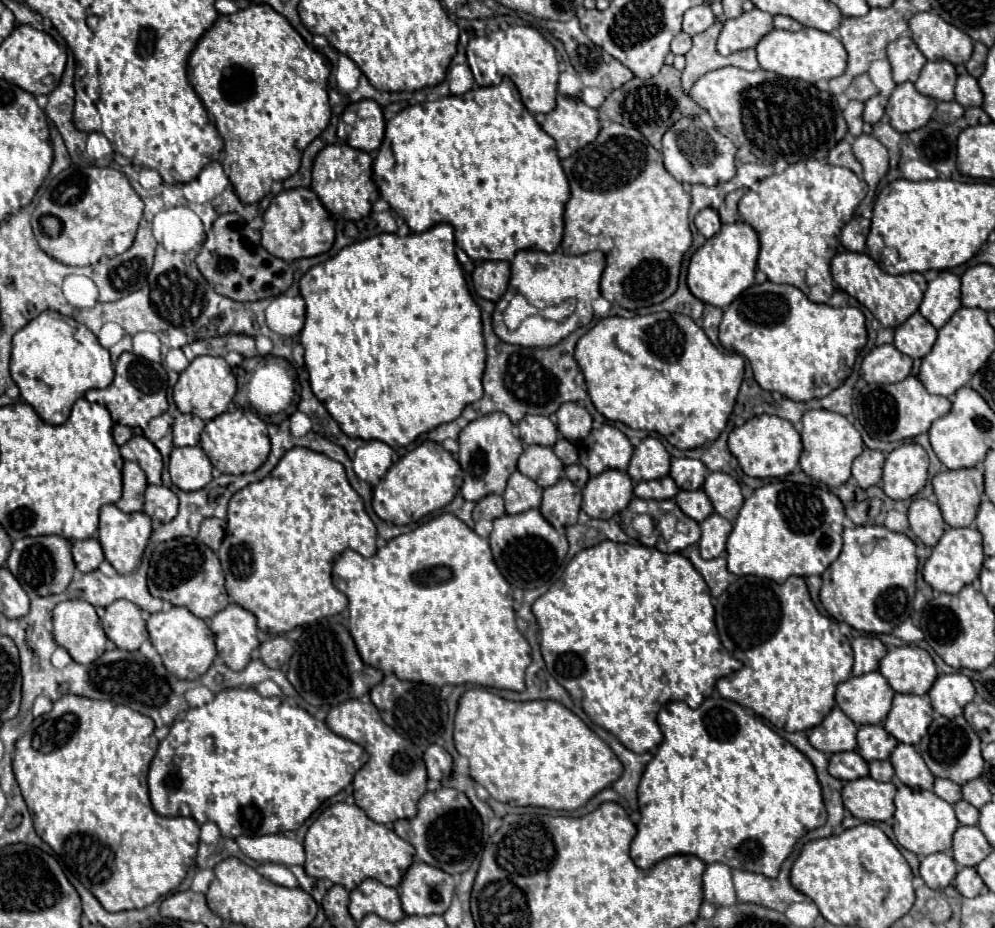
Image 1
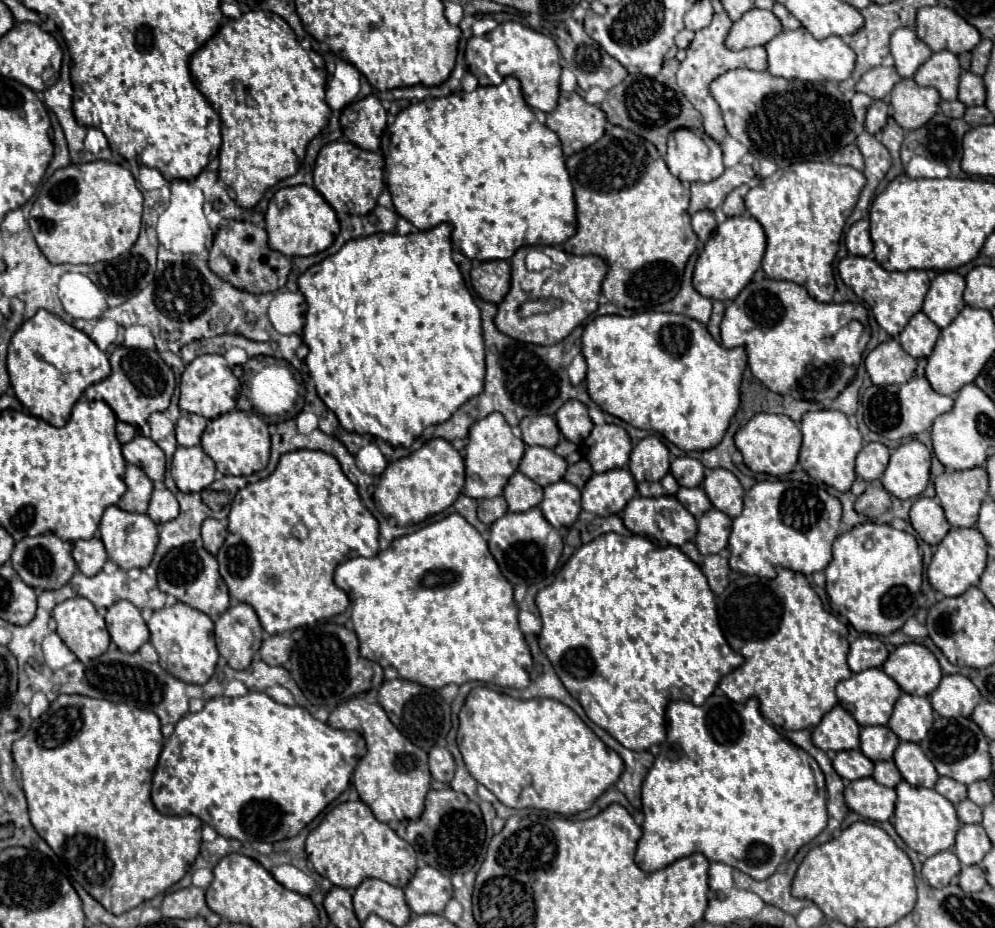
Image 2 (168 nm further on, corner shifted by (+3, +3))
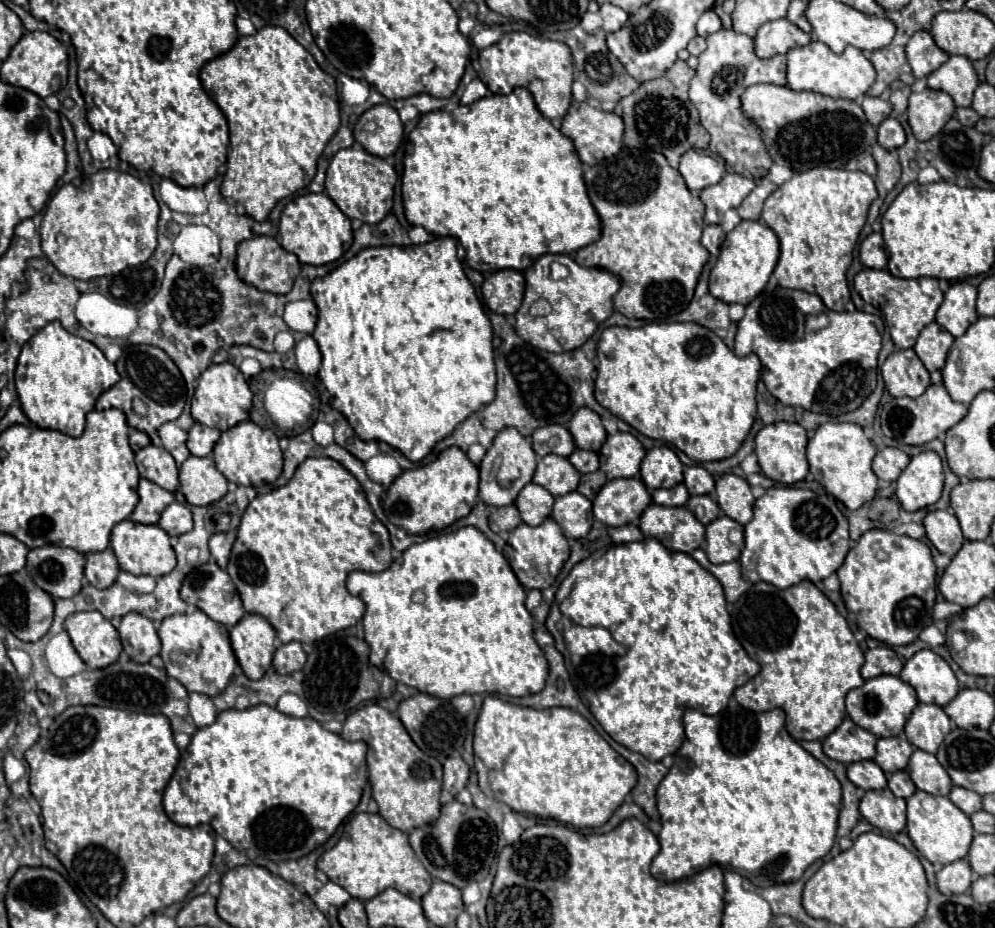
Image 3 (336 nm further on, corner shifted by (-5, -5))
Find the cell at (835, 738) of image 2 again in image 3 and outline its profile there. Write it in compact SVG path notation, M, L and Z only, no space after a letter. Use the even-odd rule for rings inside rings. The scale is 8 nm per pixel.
M848 716L844 722L824 738L824 754L842 764L852 764L860 760L872 760L876 756L876 736L860 726L856 726Z

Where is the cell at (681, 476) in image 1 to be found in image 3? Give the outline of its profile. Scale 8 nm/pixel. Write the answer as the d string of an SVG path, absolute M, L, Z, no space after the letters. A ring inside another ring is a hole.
M702 466L686 468L684 484L690 494L712 494L714 492L714 478Z

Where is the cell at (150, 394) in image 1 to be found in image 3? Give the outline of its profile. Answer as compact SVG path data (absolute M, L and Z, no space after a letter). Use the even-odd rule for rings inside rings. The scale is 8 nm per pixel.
M132 344L124 348L122 356L116 362L116 368L120 374L120 382L98 398L96 410L118 408L126 414L130 428L142 430L146 434L154 434L164 422L176 420L182 414L186 404L184 378L164 350L146 344Z

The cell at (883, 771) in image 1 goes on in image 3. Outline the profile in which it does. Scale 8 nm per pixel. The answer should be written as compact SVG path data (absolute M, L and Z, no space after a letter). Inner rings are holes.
M906 770L890 774L888 776L888 788L898 798L908 798L908 796L912 796L916 792L916 786L914 786L914 782L912 782L912 778L910 778L910 774Z

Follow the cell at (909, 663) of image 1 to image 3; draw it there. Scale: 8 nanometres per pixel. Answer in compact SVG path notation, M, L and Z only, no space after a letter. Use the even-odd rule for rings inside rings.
M920 650L906 660L900 678L916 690L920 702L932 702L938 706L946 706L960 690L948 662L932 650Z

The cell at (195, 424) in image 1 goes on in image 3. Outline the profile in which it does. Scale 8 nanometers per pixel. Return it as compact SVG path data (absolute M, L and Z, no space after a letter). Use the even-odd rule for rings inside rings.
M194 424L190 430L188 430L188 450L194 454L194 456L208 456L212 454L214 450L214 444L218 442L220 438L220 430L216 428L208 428L204 424Z

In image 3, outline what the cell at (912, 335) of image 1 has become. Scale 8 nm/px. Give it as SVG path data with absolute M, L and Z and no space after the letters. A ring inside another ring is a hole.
M932 322L920 332L914 350L916 350L918 358L924 362L926 370L934 372L934 370L944 368L946 354L950 350L952 342L954 342L954 336L950 332L946 332L942 326L938 326L936 322Z

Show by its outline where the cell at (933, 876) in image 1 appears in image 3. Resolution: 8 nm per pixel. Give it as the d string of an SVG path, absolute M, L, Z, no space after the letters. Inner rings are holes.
M956 860L936 872L936 886L942 894L964 894L972 884L972 868L966 860Z

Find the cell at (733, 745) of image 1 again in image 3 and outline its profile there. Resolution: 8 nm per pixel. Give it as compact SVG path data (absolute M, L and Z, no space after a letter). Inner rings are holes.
M734 698L730 700L728 708L722 710L716 716L706 716L698 710L686 710L684 712L684 730L686 730L686 740L682 744L682 748L674 754L674 766L670 768L670 772L664 776L664 780L658 786L656 792L656 800L658 800L658 812L660 812L660 822L662 822L662 830L658 834L660 840L660 852L658 856L652 860L652 876L658 882L674 882L674 880L682 880L686 876L692 876L708 866L720 866L722 870L732 870L742 874L744 878L748 878L752 884L756 886L772 886L772 884L786 884L786 882L794 882L798 880L804 870L814 864L816 860L824 858L834 840L836 840L836 828L838 828L838 814L842 808L842 788L838 778L820 762L816 760L810 752L806 752L798 742L794 742L794 738L788 734L786 730L786 714L776 708L770 712L752 712L742 708Z

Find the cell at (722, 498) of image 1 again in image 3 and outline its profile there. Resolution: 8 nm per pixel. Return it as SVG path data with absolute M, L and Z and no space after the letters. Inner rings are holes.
M722 474L716 482L716 502L722 512L742 526L752 520L754 496L750 484L736 474Z

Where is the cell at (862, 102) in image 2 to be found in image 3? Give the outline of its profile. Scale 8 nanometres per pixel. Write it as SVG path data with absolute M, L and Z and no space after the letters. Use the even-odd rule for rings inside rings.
M864 96L862 100L862 110L868 118L870 124L878 126L884 118L892 114L892 104L886 98L874 98L874 96Z

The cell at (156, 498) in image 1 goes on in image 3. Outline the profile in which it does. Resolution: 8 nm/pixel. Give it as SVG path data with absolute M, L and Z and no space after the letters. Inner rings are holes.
M172 502L162 512L162 518L160 518L158 526L164 528L170 536L186 534L186 532L192 530L192 512L190 512L190 508L186 504Z

